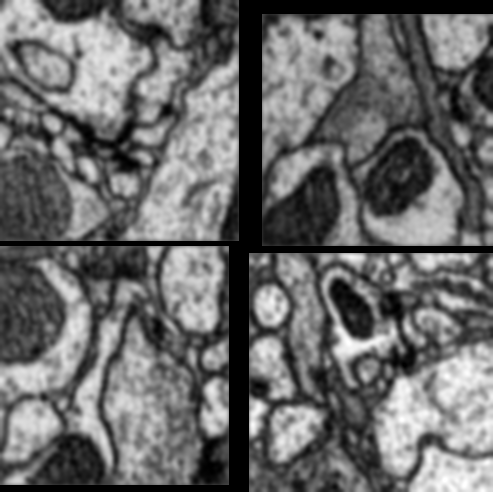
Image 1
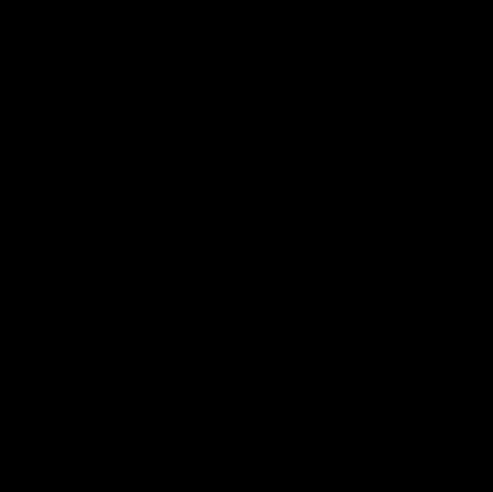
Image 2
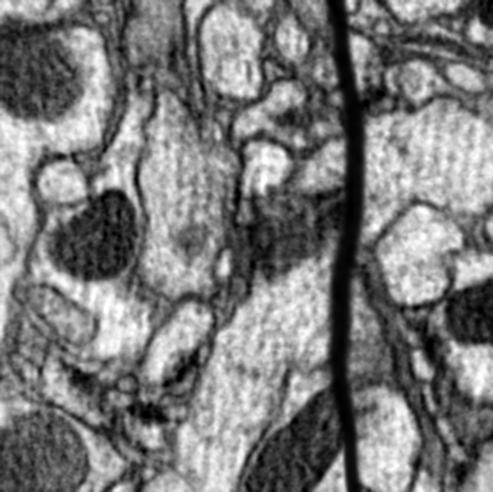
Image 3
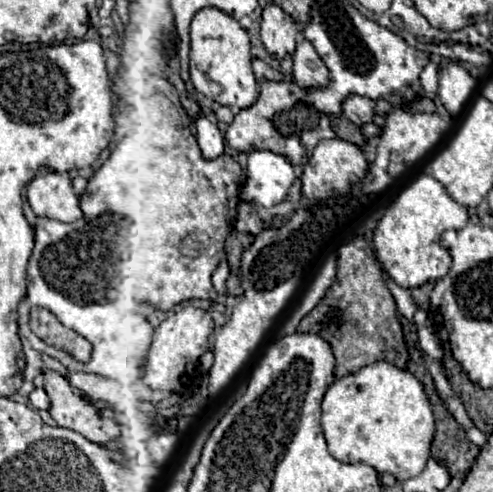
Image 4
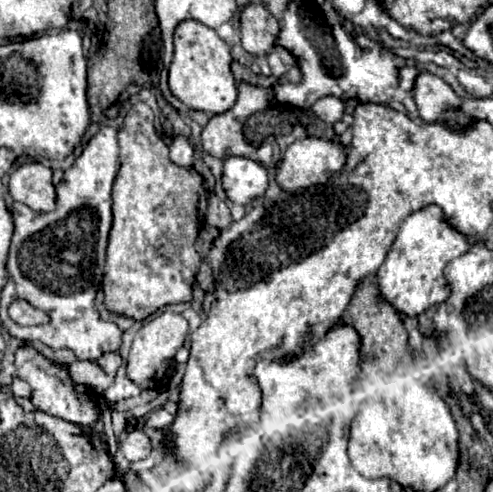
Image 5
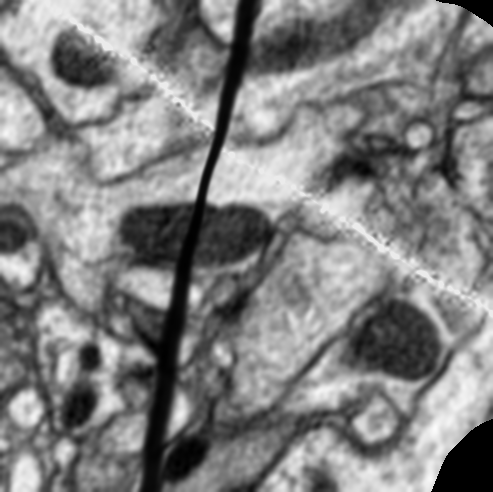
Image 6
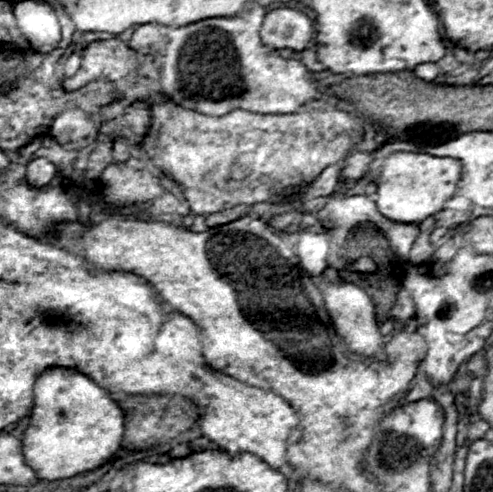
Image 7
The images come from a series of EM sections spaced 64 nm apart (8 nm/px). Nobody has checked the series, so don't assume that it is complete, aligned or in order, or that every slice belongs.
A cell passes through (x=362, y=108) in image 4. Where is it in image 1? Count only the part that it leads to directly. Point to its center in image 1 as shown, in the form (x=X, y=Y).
(x=368, y=370)

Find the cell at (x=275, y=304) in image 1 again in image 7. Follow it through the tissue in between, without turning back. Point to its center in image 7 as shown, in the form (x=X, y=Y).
(x=491, y=235)

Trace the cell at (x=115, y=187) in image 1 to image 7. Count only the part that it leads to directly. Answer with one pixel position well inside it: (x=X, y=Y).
(x=39, y=173)

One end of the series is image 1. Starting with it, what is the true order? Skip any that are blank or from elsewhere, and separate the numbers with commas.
1, 3, 4, 5, 6, 7

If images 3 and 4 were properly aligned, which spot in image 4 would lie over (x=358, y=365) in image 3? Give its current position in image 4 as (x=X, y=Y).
(x=364, y=341)

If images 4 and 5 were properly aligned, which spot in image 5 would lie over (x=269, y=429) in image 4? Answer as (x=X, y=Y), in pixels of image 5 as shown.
(x=300, y=449)

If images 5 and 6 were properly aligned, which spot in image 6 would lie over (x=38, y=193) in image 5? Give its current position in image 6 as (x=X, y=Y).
(x=373, y=408)

